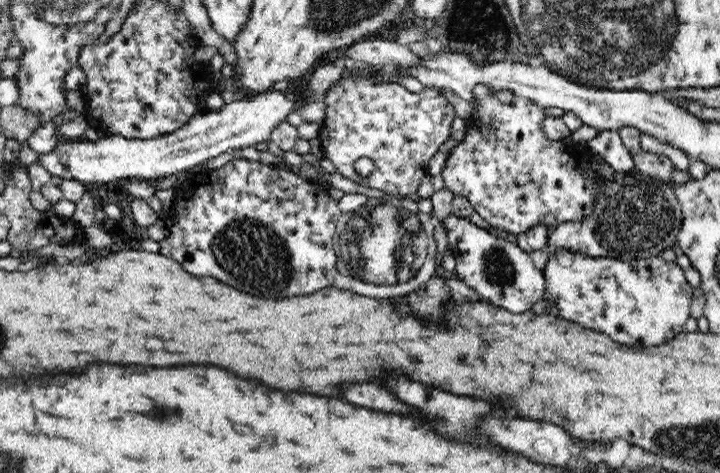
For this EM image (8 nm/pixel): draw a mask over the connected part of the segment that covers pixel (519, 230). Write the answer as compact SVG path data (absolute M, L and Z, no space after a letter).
M476 85L474 96L473 113L466 119L465 138L448 155L441 173L445 188L466 197L489 226L503 229L508 234L521 235L540 223L553 229L561 222L591 215L601 182L609 183L615 178L605 180L592 170L593 155L588 148L584 144L566 146L560 140L546 138L541 131L545 110L532 100L516 96L509 90L494 92L486 85Z

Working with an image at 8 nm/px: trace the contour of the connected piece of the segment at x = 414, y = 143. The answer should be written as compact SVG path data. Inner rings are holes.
M349 65L349 70L352 70L350 76L334 83L321 98L326 104L326 118L320 123L317 136L323 148L323 156L332 162L340 175L360 186L368 186L385 194L415 198L418 186L429 172L430 158L450 138L452 122L457 116L454 106L436 87L424 87L422 92L416 93L404 88L398 82L382 81L379 78L381 70L374 66ZM362 157L372 159L376 166L376 170L367 178L362 178L354 169L354 163Z

